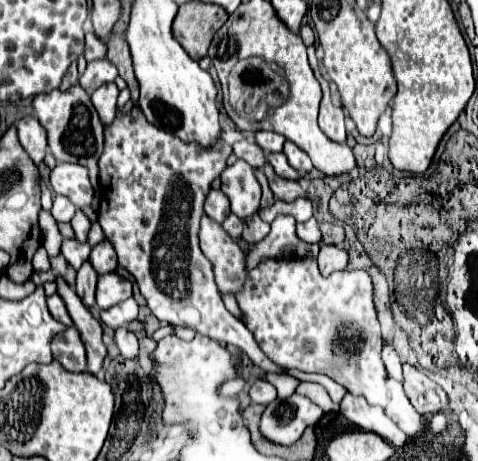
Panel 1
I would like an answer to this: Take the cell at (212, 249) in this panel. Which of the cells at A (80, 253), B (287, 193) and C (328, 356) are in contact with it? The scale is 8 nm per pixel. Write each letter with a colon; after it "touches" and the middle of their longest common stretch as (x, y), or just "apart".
A: apart
B: apart
C: touches (243, 285)

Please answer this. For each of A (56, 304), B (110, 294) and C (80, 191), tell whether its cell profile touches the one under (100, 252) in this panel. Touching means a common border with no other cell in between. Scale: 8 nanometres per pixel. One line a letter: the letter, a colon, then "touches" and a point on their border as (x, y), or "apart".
A: apart
B: touches (107, 272)
C: apart

